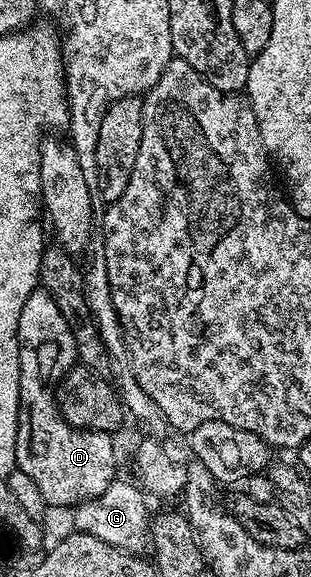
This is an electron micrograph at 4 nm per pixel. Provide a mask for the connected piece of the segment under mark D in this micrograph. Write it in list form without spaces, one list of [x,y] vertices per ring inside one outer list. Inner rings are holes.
[[[39,286],[24,302],[24,310],[20,310],[18,323],[18,357],[20,358],[20,398],[18,399],[18,429],[16,430],[17,471],[28,474],[32,482],[44,494],[47,505],[51,509],[73,509],[85,500],[96,498],[108,490],[108,486],[116,479],[114,472],[114,439],[108,432],[84,432],[81,428],[73,428],[60,414],[56,399],[56,389],[65,378],[67,372],[75,367],[78,351],[72,330],[68,322],[60,314],[60,306],[52,298],[52,294]]]

